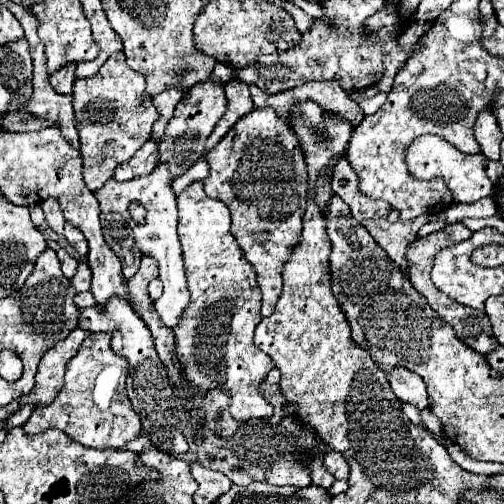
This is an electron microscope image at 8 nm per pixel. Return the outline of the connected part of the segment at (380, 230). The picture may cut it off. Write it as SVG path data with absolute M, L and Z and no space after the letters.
M420 216L408 222L390 222L386 218L380 220L368 220L362 222L366 230L372 234L372 238L386 250L386 254L402 268L402 272L408 270L406 262L406 246L418 238L418 228L428 222L428 216Z

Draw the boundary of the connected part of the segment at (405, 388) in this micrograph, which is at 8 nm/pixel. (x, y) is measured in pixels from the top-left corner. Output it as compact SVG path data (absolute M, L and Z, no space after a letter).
M396 366L390 372L388 380L390 380L390 388L398 400L414 404L418 410L428 408L428 392L426 392L424 380L416 372L410 372L406 368Z

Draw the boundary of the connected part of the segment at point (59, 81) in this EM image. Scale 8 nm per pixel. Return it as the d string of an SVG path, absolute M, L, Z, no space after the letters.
M74 64L62 66L60 70L50 74L50 84L56 92L60 94L72 94L72 84L74 84Z

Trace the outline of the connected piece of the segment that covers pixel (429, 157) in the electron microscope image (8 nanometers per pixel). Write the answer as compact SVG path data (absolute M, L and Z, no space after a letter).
M424 134L420 138L414 138L414 142L410 142L406 150L406 166L416 180L426 180L426 174L430 178L442 178L446 186L454 192L454 200L464 204L478 202L480 198L486 198L492 194L494 184L486 174L486 162L488 160L482 154L464 154L456 150L456 146L452 146L448 140L434 134Z

